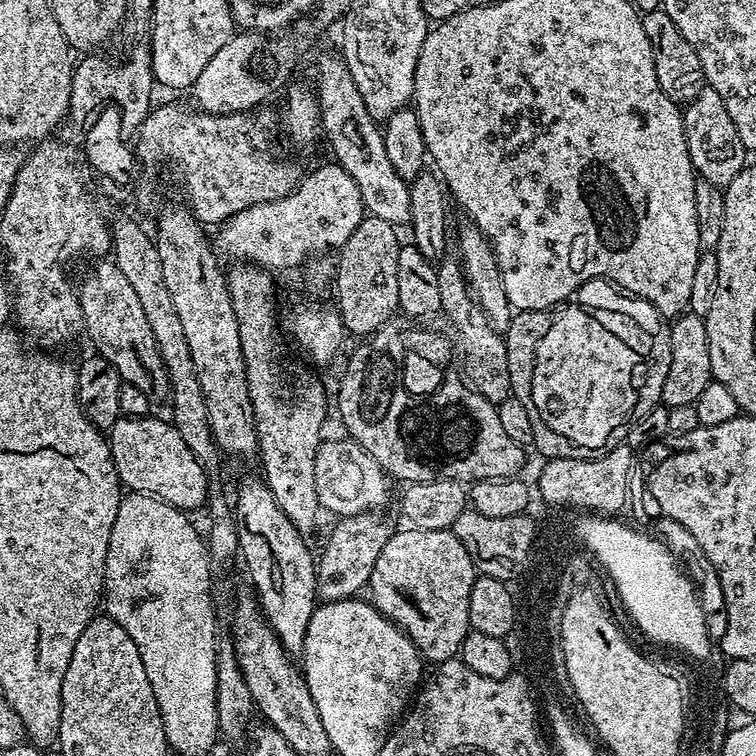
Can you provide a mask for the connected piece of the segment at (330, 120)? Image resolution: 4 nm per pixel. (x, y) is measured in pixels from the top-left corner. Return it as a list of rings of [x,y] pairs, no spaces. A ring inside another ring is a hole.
[[[343,55],[324,56],[317,62],[314,91],[320,103],[322,136],[328,139],[336,155],[333,156],[335,163],[340,164],[358,185],[365,213],[386,218],[386,222],[397,226],[411,225],[409,181],[398,178],[398,173],[394,171],[394,165],[386,154],[381,125],[372,117],[370,110],[366,110],[366,102],[362,102],[362,94],[358,94],[354,78],[350,78]]]

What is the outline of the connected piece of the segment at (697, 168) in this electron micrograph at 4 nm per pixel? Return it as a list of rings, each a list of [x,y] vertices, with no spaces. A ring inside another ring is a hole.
[[[704,87],[691,102],[683,105],[682,115],[684,117],[684,133],[686,134],[686,146],[690,154],[692,170],[697,177],[714,186],[725,189],[734,178],[746,166],[746,149],[742,138],[738,138],[738,126],[730,119],[730,113],[726,111],[726,105],[718,90]]]

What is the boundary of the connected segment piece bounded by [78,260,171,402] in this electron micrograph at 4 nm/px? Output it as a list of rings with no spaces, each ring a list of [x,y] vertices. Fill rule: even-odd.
[[[100,260],[89,270],[84,281],[78,284],[78,295],[84,319],[83,331],[92,339],[95,353],[110,362],[121,379],[138,387],[148,396],[149,401],[164,401],[171,395],[171,384],[165,364],[150,329],[150,322],[139,304],[134,286],[126,279],[126,274],[118,270],[115,261]]]

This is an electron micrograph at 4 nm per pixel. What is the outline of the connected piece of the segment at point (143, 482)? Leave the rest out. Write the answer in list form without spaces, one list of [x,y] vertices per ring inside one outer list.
[[[125,415],[110,429],[112,461],[121,485],[129,493],[155,496],[181,510],[203,509],[208,499],[204,464],[190,454],[182,434],[167,419],[152,419]]]

